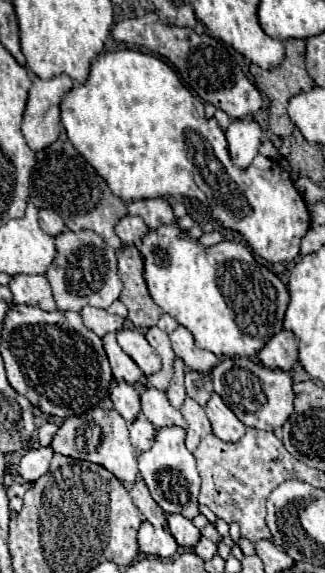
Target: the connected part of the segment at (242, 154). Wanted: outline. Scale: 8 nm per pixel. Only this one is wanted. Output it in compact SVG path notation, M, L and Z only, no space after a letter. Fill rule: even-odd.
M252 118L232 120L226 130L226 140L228 140L232 162L238 168L246 168L252 164L262 144L262 128Z

